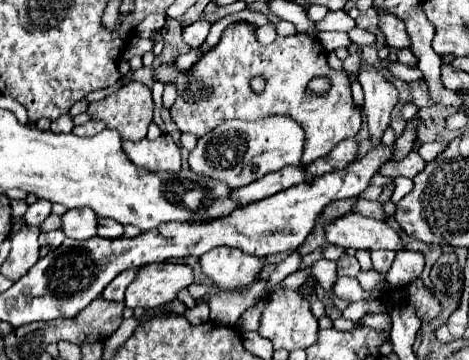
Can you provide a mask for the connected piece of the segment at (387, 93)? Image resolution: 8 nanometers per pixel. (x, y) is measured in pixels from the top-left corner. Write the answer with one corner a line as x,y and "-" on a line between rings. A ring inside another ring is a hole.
361,67
357,79
365,91
363,113
367,117
371,145
377,147
385,129
389,127
389,113
397,103
397,89
391,83
387,83
387,79
377,69

